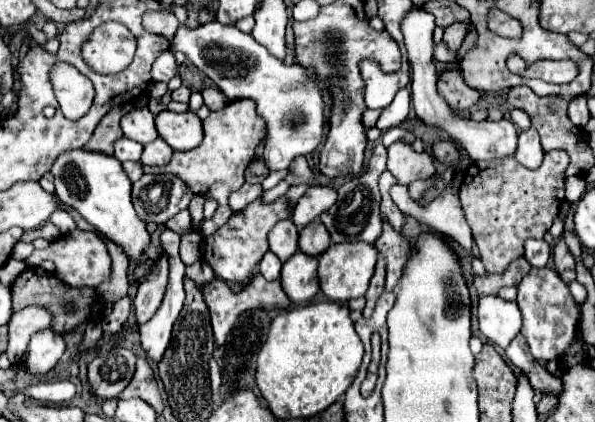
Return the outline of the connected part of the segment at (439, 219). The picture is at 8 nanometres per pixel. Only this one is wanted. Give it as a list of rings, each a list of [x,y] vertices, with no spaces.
[[[447,183],[445,191],[427,206],[421,206],[408,195],[407,186],[395,184],[390,191],[393,202],[406,215],[425,223],[430,229],[451,238],[465,250],[471,251],[471,229],[463,217],[459,197]]]

